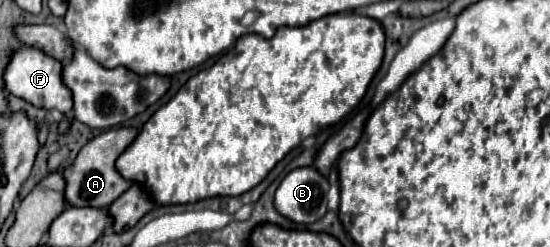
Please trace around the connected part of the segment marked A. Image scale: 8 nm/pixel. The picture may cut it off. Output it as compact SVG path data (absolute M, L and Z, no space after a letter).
M122 127L110 129L92 141L88 141L78 153L70 175L66 175L66 201L72 207L108 207L114 203L126 189L132 187L132 181L124 179L116 169L116 159L128 149L128 145L138 137L138 129Z

